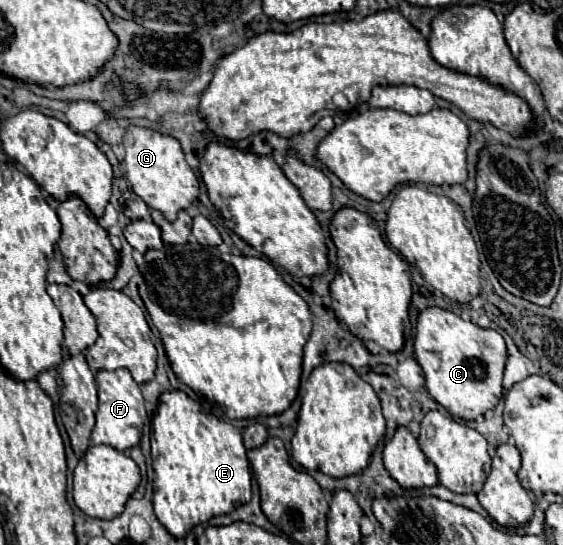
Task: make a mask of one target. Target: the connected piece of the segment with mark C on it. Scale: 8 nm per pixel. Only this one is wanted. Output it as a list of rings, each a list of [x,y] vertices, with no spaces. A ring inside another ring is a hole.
[[[426,308],[418,316],[414,352],[426,378],[426,390],[452,416],[474,420],[486,410],[496,408],[504,392],[502,374],[508,358],[506,342],[496,330],[484,330],[472,322],[464,322],[460,316],[442,308]]]

